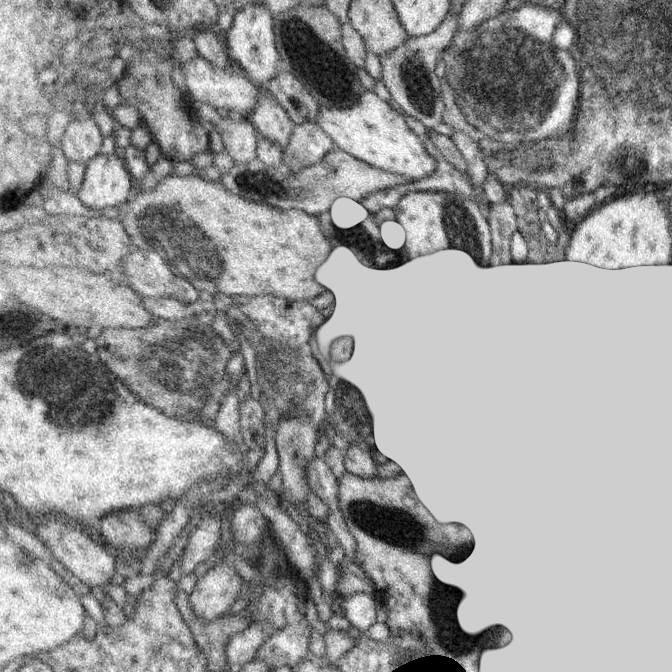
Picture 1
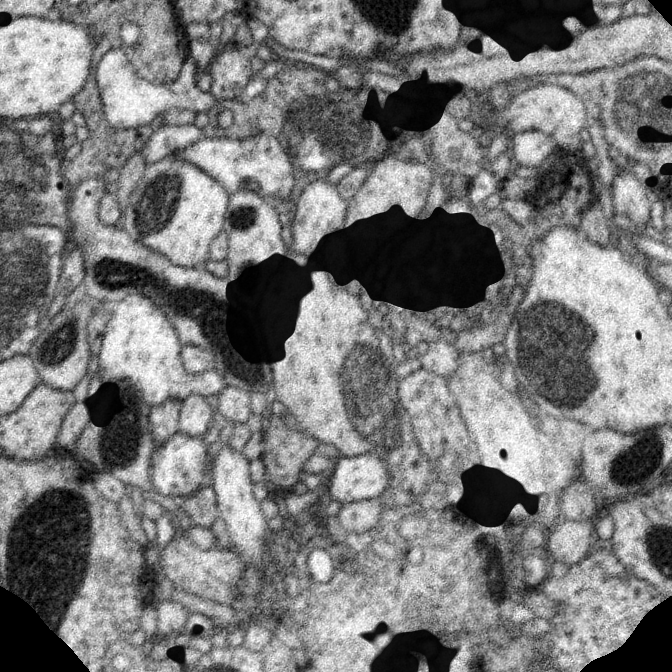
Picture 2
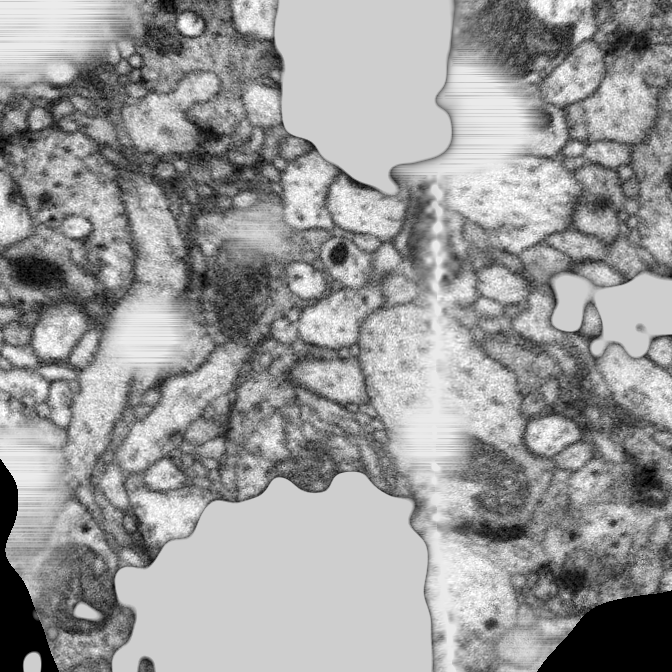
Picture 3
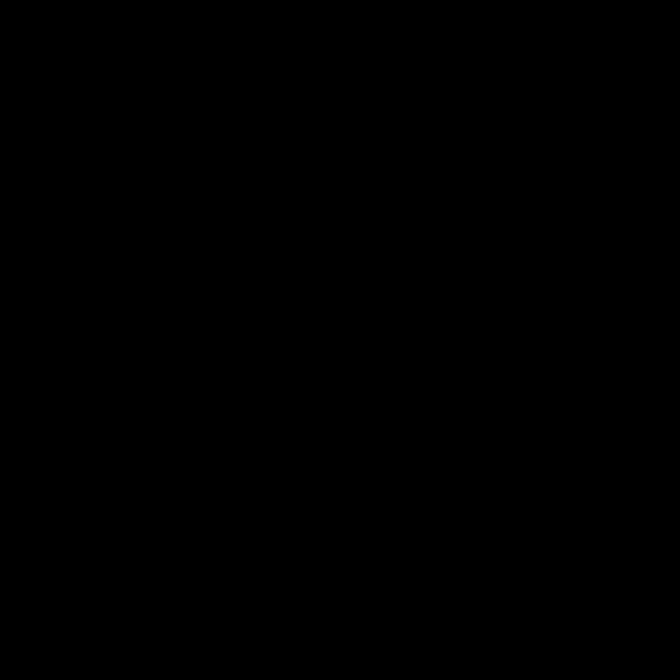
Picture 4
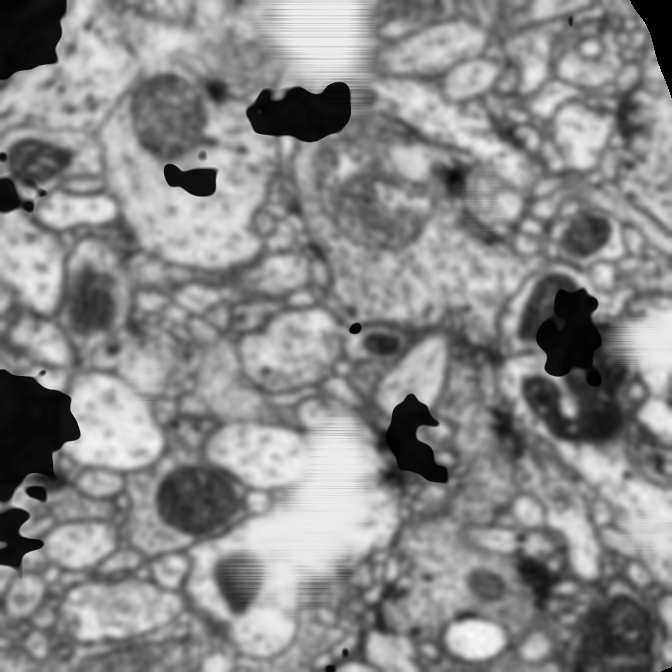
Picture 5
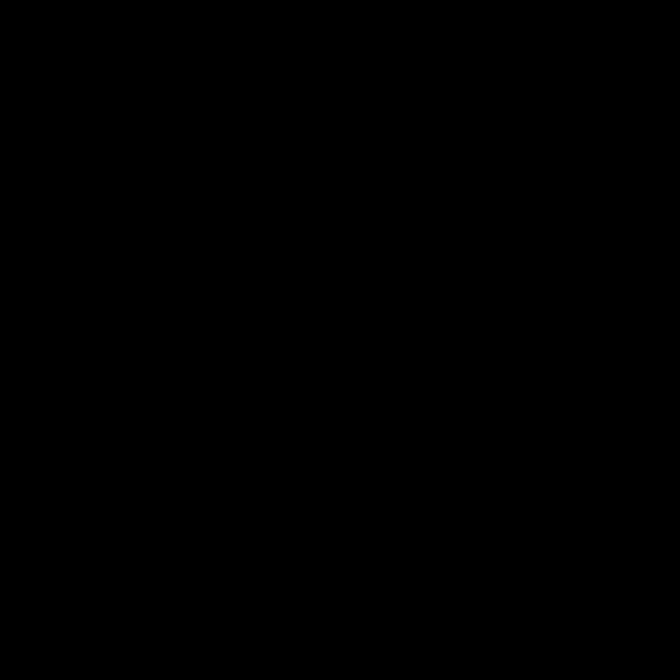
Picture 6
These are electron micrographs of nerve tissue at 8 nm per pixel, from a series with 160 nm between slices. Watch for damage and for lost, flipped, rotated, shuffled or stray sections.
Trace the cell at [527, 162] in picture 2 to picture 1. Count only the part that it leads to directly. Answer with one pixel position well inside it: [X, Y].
[208, 534]

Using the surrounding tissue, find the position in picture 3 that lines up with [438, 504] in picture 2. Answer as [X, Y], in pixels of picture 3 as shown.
[519, 525]

